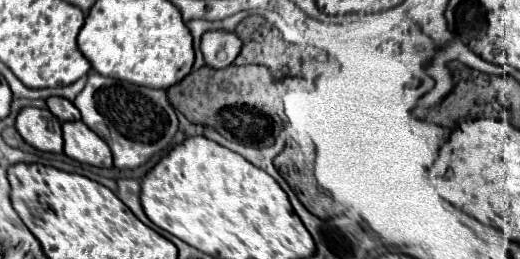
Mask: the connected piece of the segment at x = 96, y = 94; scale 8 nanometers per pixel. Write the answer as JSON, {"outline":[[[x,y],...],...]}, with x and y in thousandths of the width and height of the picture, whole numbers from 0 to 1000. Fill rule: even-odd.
{"outline":[[[175,282],[163,344],[140,398],[156,429],[156,459],[171,483],[171,498],[179,498],[210,560],[217,637],[229,653],[275,637],[294,591],[317,575],[340,506],[340,444],[325,405],[317,351],[306,344]]]}

